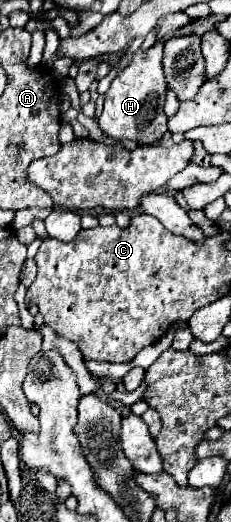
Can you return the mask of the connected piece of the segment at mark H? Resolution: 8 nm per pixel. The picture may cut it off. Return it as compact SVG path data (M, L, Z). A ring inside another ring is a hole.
M199 18L195 20L194 22L190 22L185 26L185 30L176 30L176 32L172 32L172 34L168 34L166 38L163 38L162 40L156 42L150 50L138 50L136 54L134 54L134 58L132 58L132 62L112 80L112 84L110 84L110 90L104 94L104 110L102 110L102 114L100 114L100 118L98 118L98 124L100 124L100 128L110 136L110 138L114 138L114 140L134 140L134 142L138 142L140 146L154 146L154 144L158 144L160 142L160 138L162 138L162 134L168 130L166 128L166 114L164 114L164 94L166 94L166 80L164 80L164 71L162 67L162 60L163 60L163 49L164 49L164 43L166 40L169 40L170 38L173 37L178 37L178 36L185 36L185 35L190 35L190 34L196 34L196 35L202 35L205 32L200 32L200 27L204 27L206 29L206 24L202 24L202 22L198 22L198 20L202 20L202 18Z

